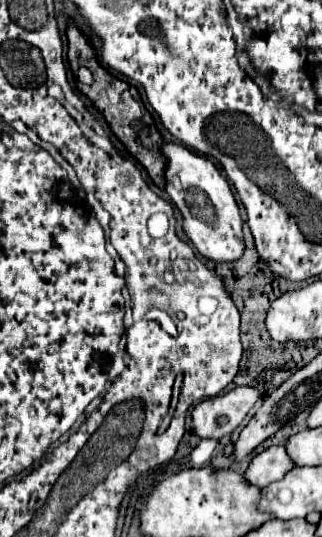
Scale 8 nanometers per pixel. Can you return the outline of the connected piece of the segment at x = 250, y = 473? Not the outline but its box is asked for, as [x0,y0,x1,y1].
[245,446,293,488]

